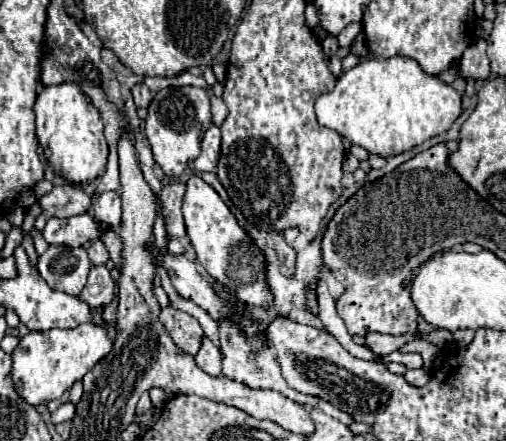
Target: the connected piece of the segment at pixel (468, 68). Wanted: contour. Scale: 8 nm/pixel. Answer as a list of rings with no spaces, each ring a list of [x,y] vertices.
[[[476,38],[472,46],[468,46],[460,58],[460,76],[462,78],[474,78],[474,80],[486,80],[490,76],[490,60],[486,56],[486,40]]]

